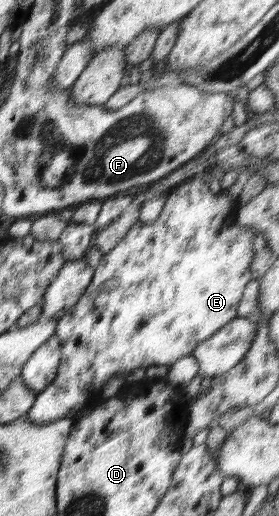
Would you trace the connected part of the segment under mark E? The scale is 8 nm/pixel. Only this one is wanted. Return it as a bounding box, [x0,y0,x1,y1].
[25,177,254,423]

